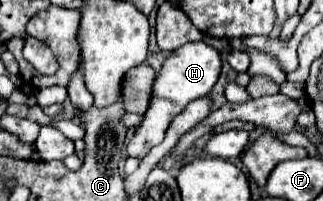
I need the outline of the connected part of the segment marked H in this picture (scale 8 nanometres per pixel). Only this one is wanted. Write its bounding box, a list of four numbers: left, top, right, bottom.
[127,42,221,158]

